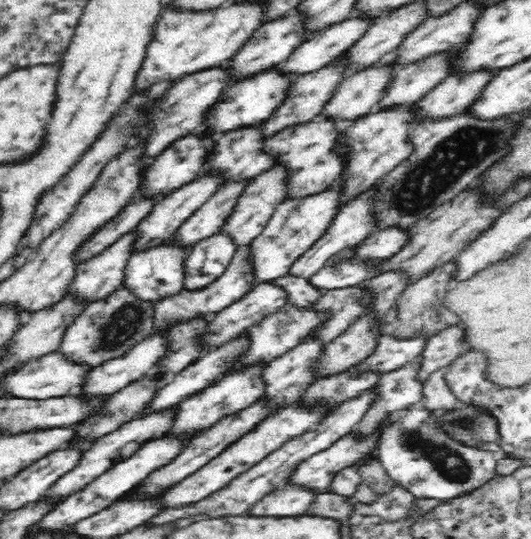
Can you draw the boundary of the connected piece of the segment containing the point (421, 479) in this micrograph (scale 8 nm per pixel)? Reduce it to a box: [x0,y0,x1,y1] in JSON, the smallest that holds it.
[373,408,495,500]

